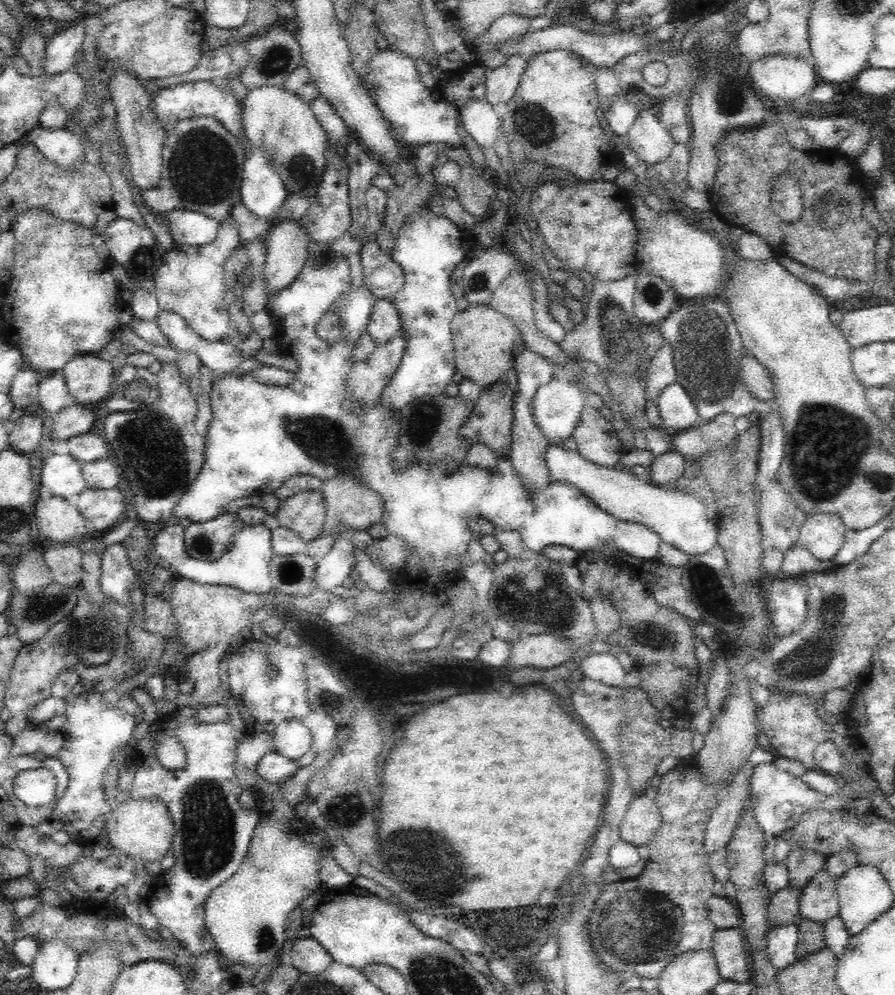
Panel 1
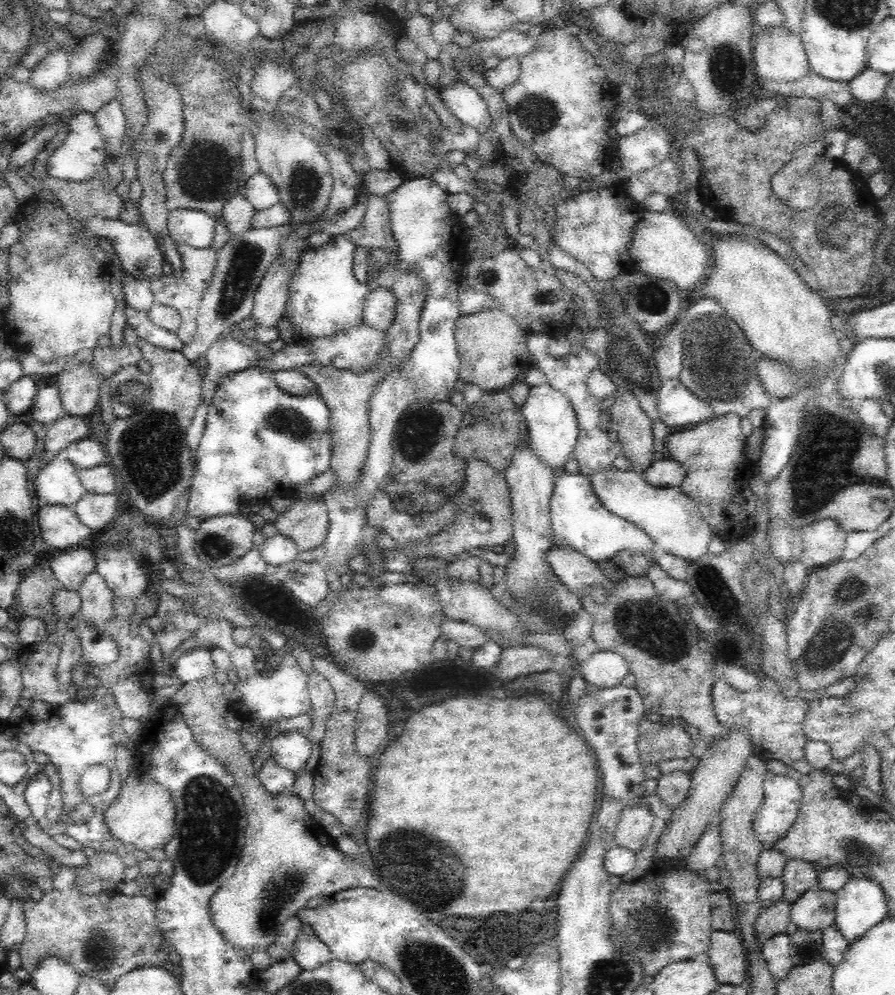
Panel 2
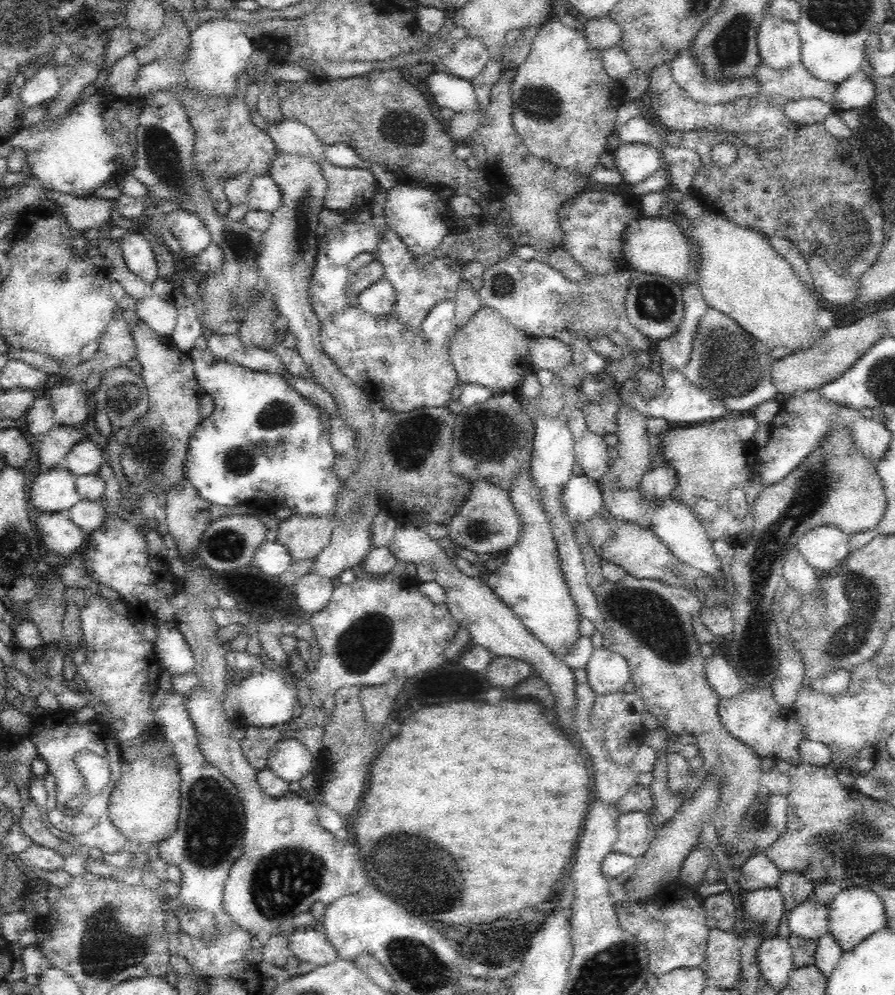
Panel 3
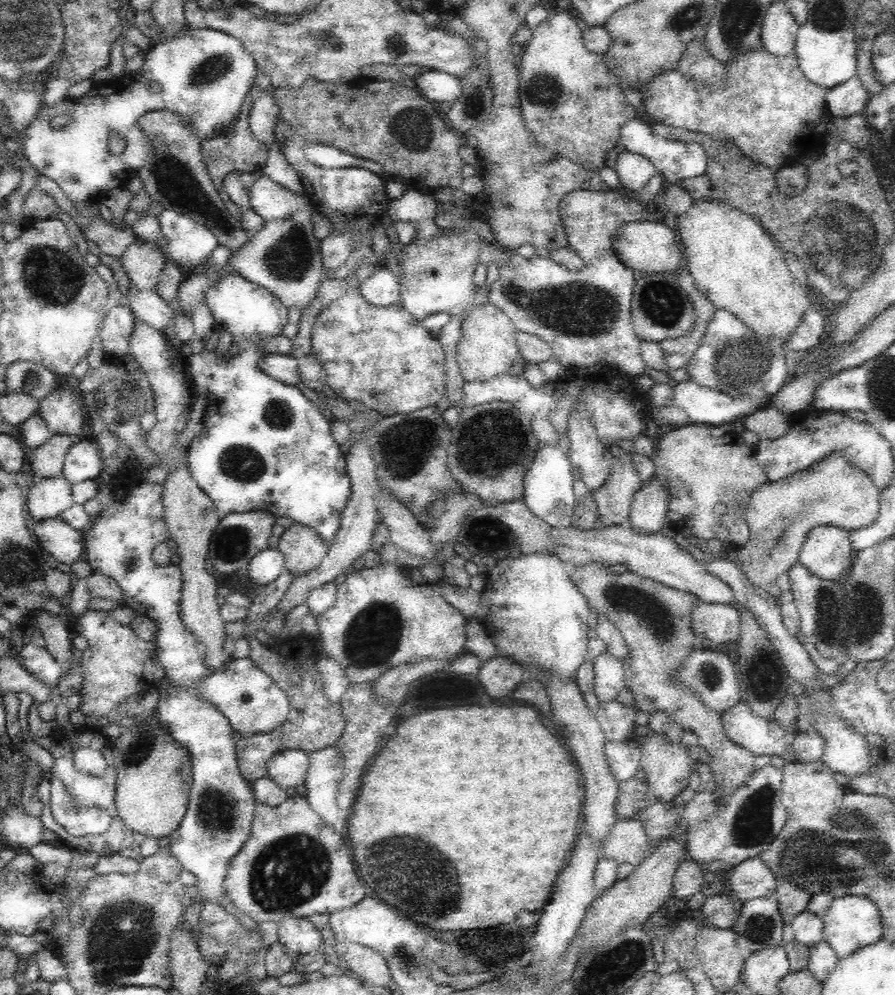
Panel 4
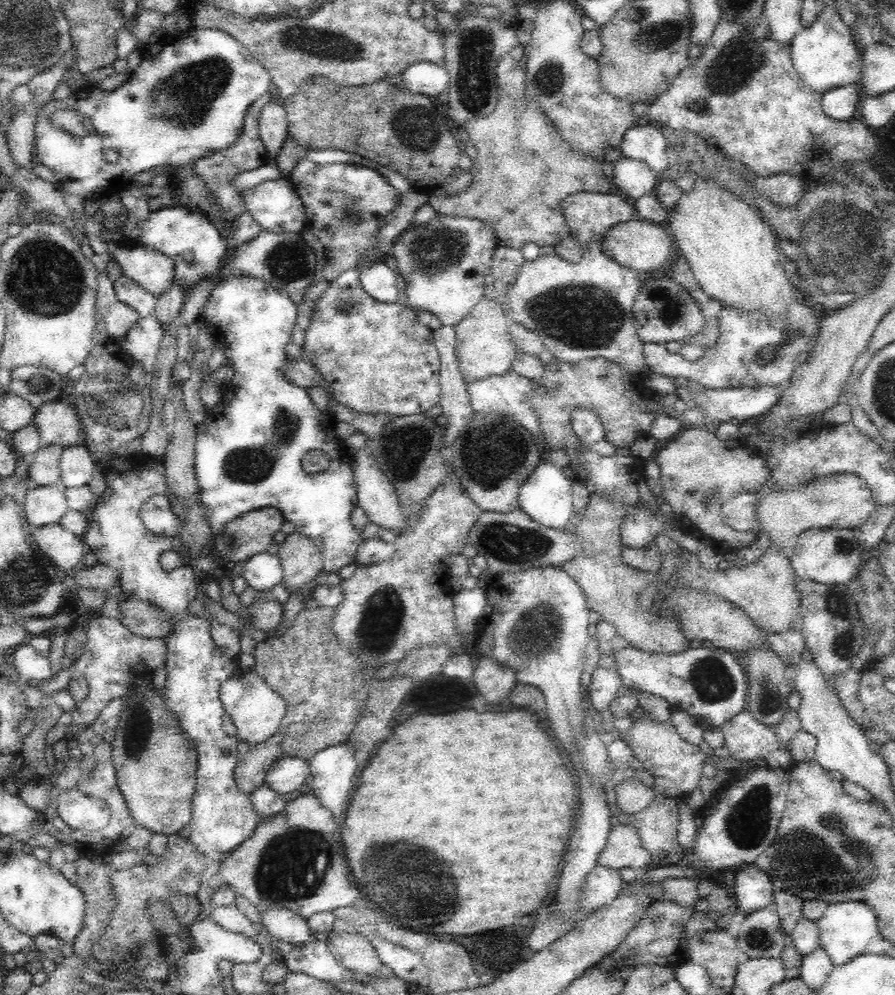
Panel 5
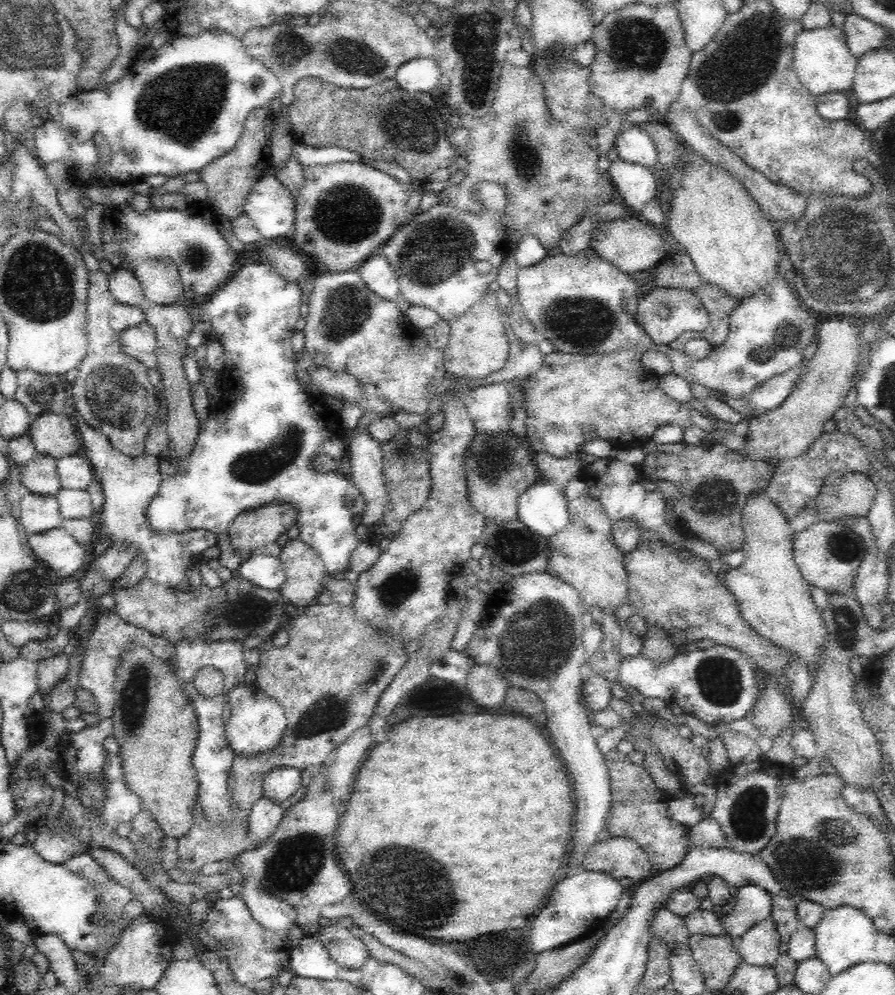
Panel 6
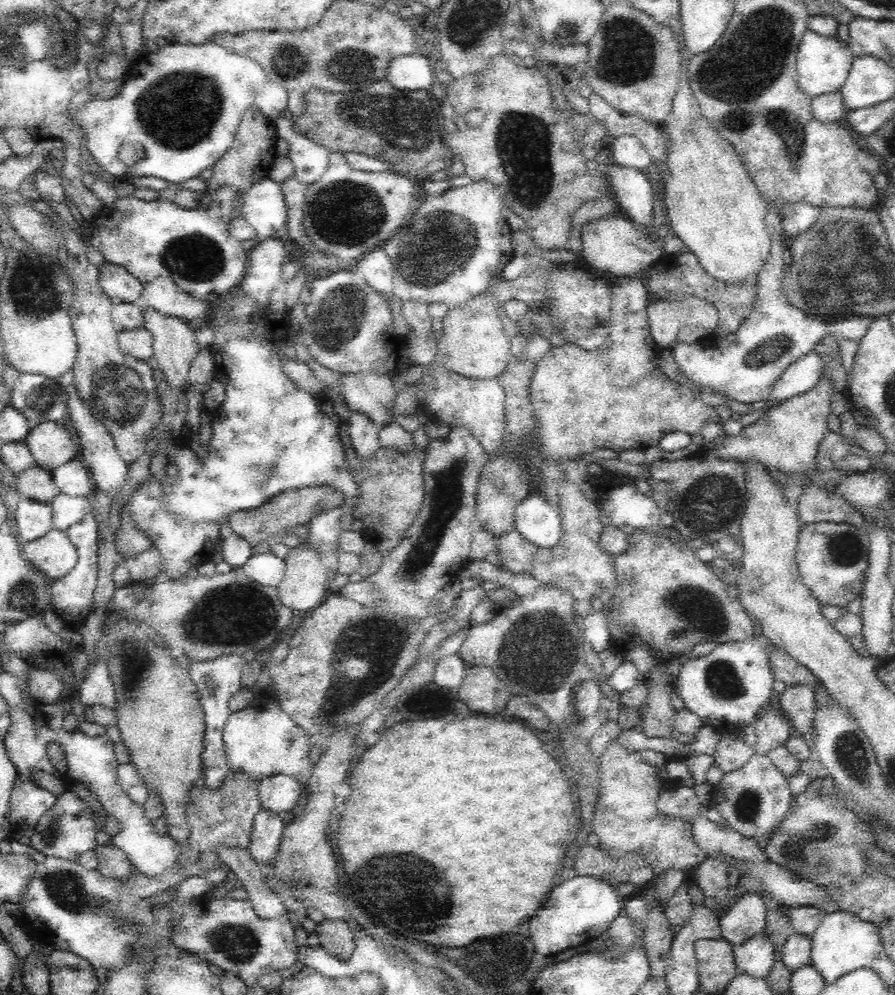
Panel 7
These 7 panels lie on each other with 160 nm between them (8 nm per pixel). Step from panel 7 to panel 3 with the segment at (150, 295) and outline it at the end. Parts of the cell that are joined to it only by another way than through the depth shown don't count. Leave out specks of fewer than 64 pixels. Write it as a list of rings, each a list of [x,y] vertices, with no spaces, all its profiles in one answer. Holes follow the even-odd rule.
[[[132,230],[116,232],[125,264],[128,269],[147,286],[152,286],[158,279],[158,266],[152,244],[143,234],[135,234]]]

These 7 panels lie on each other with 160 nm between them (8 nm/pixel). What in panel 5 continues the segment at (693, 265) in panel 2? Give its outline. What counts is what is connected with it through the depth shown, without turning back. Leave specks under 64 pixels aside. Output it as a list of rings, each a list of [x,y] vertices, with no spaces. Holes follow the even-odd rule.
[[[634,218],[610,227],[601,241],[604,253],[622,267],[636,272],[651,272],[667,265],[672,257],[672,235],[658,223]]]

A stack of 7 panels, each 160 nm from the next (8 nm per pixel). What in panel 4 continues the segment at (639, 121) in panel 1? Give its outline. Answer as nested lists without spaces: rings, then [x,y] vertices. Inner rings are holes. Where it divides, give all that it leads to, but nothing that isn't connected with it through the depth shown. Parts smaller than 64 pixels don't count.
[[[626,150],[618,155],[614,170],[620,186],[637,193],[657,173],[656,167],[646,157]]]

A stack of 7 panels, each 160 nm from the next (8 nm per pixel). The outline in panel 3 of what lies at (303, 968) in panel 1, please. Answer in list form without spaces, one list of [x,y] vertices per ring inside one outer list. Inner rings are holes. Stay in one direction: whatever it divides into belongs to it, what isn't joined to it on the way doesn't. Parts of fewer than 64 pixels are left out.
[[[316,923],[294,928],[288,940],[288,948],[296,958],[304,962],[320,967],[339,959],[337,950]]]

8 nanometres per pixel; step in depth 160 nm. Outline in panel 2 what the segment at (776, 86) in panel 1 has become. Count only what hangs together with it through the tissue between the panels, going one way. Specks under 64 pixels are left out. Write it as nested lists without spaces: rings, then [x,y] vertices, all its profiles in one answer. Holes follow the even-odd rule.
[[[783,24],[753,27],[753,59],[758,75],[766,80],[790,82],[809,71],[807,56],[799,31]]]

